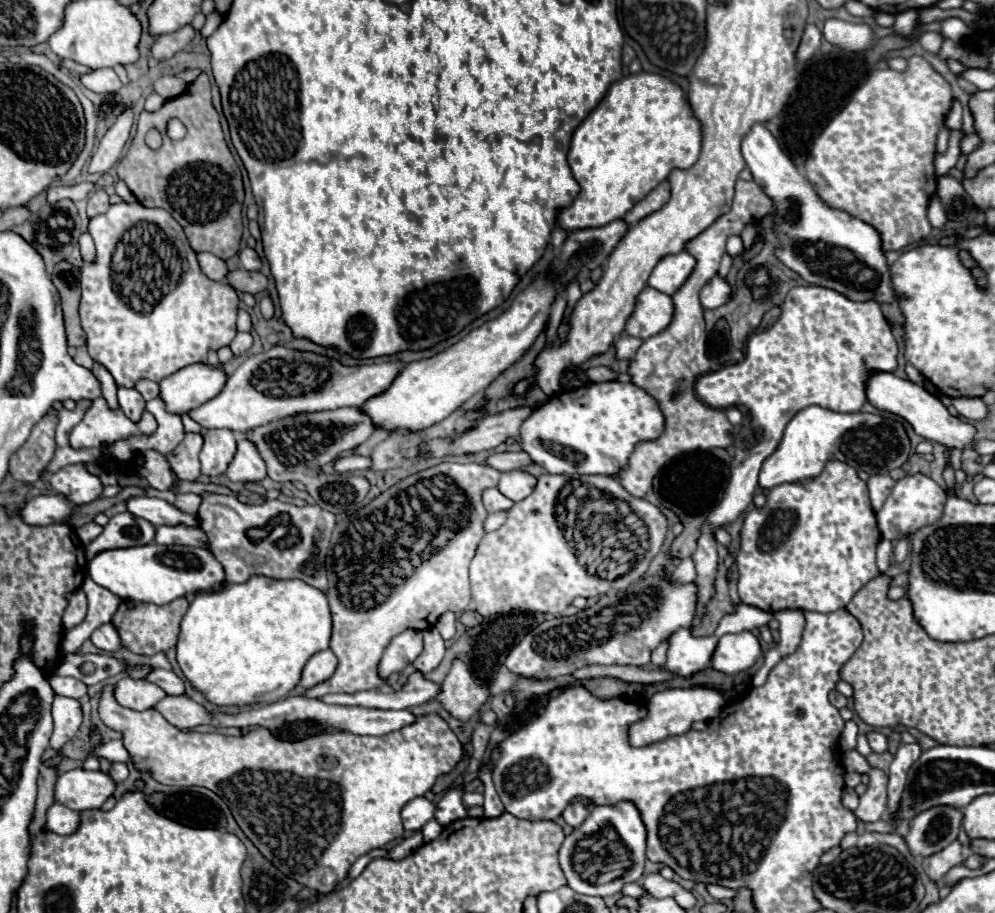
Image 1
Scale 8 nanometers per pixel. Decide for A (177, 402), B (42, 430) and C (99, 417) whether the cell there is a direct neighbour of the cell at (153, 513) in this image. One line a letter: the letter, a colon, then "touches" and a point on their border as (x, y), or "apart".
A: apart
B: apart
C: apart

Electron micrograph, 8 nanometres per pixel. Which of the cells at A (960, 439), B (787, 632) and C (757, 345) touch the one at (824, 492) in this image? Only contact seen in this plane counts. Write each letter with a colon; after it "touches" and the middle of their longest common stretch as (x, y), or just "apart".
A: apart
B: touches (789, 608)
C: touches (745, 512)

